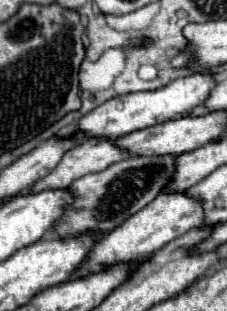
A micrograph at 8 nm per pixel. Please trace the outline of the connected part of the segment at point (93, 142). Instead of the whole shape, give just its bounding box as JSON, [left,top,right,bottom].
[31,138,131,194]

